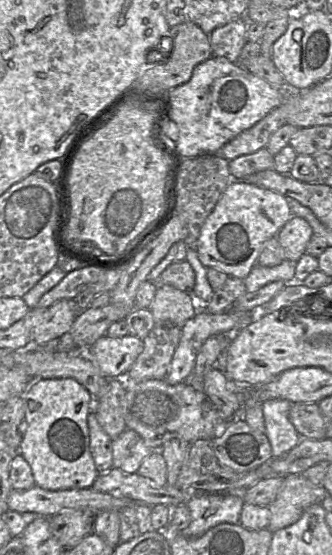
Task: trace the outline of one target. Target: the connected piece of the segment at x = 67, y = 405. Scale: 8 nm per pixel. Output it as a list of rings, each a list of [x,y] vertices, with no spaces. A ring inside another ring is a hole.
[[[72,378],[36,379],[23,395],[24,434],[19,454],[31,467],[35,484],[45,490],[91,488],[99,475],[91,451],[87,418],[93,410],[94,397]]]

